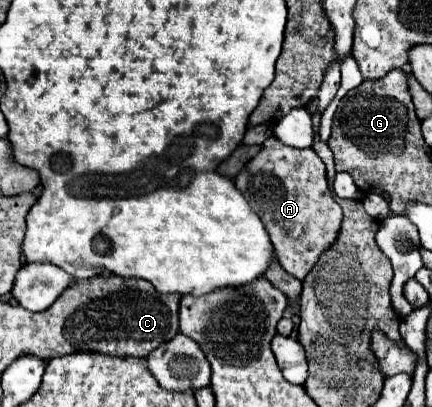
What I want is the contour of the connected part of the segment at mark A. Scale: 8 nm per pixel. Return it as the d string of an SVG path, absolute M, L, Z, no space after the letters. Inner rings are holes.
M269 137L265 147L241 169L235 185L263 221L281 267L303 281L319 255L335 243L343 221L341 207L327 187L325 165L319 155L311 147L295 149Z

